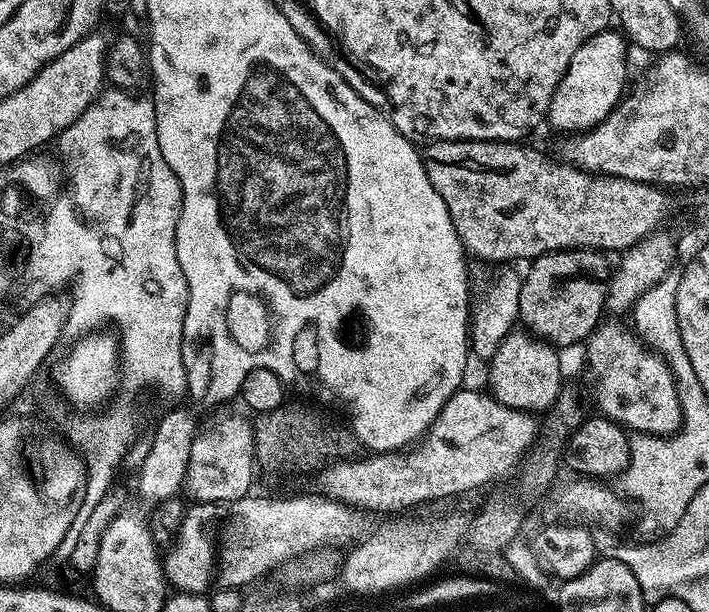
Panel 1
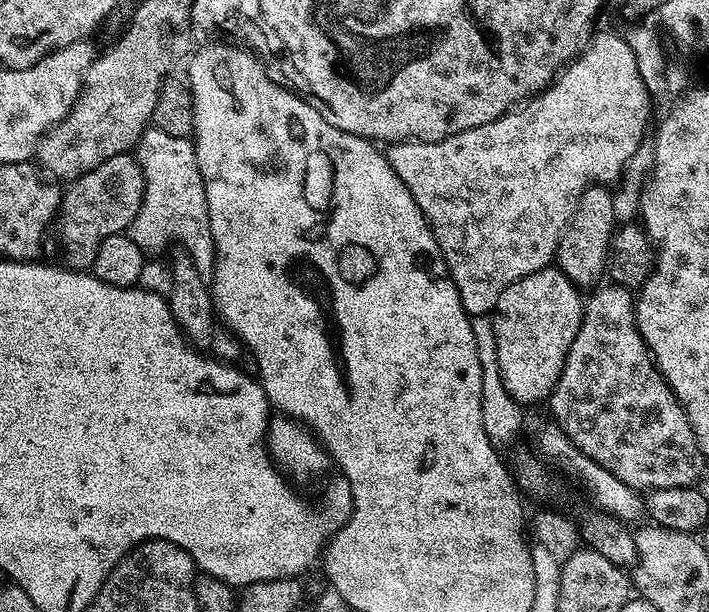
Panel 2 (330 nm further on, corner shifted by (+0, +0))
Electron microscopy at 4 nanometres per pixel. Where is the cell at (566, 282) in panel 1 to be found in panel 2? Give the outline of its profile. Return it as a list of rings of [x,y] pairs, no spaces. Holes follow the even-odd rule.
[[[593,186],[586,189],[566,230],[560,235],[560,244],[556,248],[554,257],[560,271],[564,272],[566,278],[570,278],[577,288],[588,290],[605,279],[603,276],[606,276],[606,269],[610,264],[613,236],[617,233],[617,229],[618,221],[612,201],[612,192],[604,186]]]

